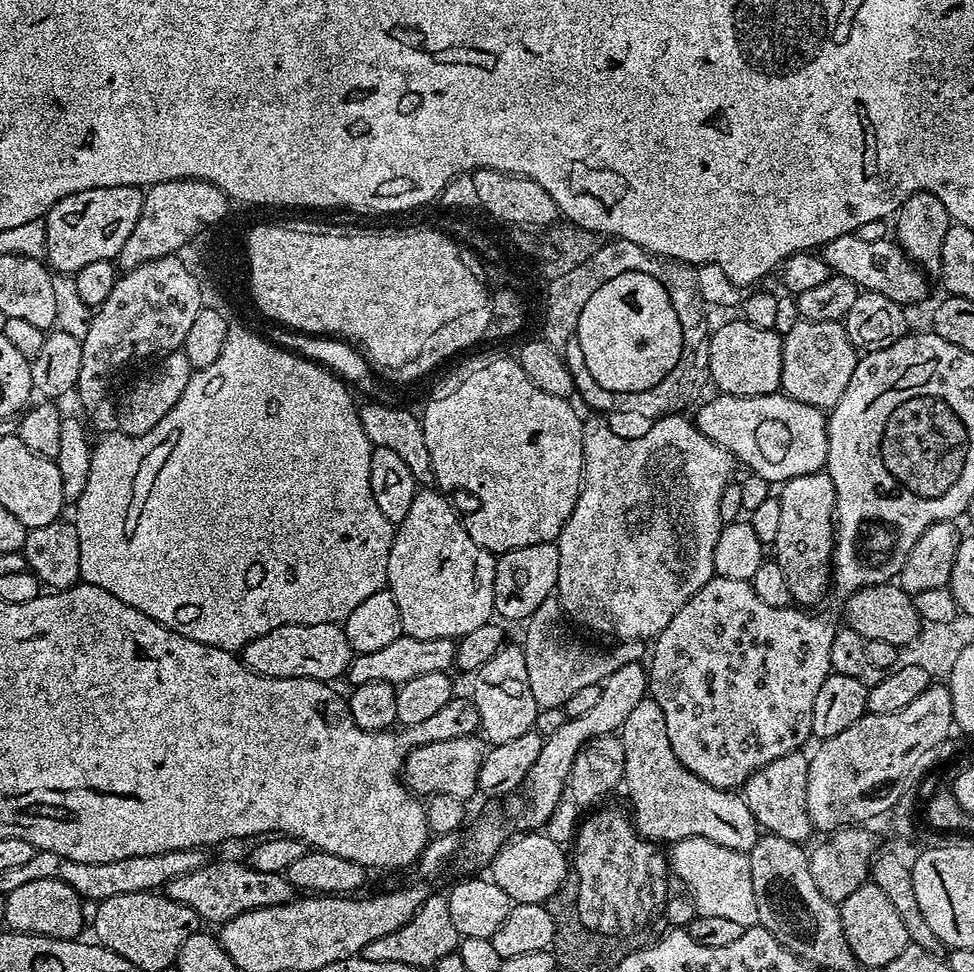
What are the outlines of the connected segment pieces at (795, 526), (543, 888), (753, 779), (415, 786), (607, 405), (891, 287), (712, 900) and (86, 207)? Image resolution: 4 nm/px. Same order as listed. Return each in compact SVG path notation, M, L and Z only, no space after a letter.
M827 471L814 474L802 474L798 478L790 478L779 485L778 499L782 506L778 538L774 545L774 559L782 566L782 574L786 574L786 583L790 585L793 601L800 606L812 606L824 596L824 587L829 587L830 577L834 572L832 547L836 545L836 495L834 482Z
M528 830L525 836L513 835L498 850L490 865L490 879L515 903L547 902L555 891L562 886L566 874L570 871L570 860L548 836L539 836L539 831Z
M797 750L774 758L770 763L751 772L742 785L744 801L750 810L750 814L754 814L757 825L765 833L781 836L798 845L803 845L805 843L804 839L810 834L813 835L814 832L812 820L808 817L808 811L806 810L806 778L808 777L809 757L807 755L803 756L802 753L803 751Z
M476 734L420 744L408 752L408 757L404 760L402 779L413 792L424 798L435 793L444 793L465 802L471 801L471 796L478 792L478 770L482 770L485 751L485 741Z
M578 338L572 340L572 344L568 344L568 356L564 360L570 370L570 377L573 379L575 395L581 396L585 406L593 408L596 411L593 413L596 414L625 412L628 416L641 416L644 422L658 420L661 416L675 416L685 411L683 408L688 404L687 396L691 394L692 388L696 388L700 384L698 377L688 376L684 366L678 366L670 374L666 374L666 378L662 378L662 382L658 382L658 386L654 386L650 390L641 392L606 390L606 386L598 386L598 382L594 382L594 377L590 375L590 370L586 370L586 358L582 358L582 346L578 346Z
M856 235L839 236L826 242L822 249L826 266L837 276L845 276L865 292L886 294L901 306L916 304L928 296L928 280L925 269L915 264L902 251L895 239L887 238L876 242L862 242Z
M691 836L675 841L670 848L670 859L675 879L692 891L695 911L715 914L717 918L730 918L742 927L759 925L758 905L754 903L754 882L750 878L750 862L745 853L712 842L710 838Z
M135 184L109 188L87 188L71 192L54 202L43 217L44 256L56 272L74 274L82 266L99 260L115 261L119 257L144 201L144 192Z

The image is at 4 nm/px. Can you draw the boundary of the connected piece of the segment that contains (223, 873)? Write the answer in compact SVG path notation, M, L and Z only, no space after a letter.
M232 860L204 864L193 872L181 871L170 881L170 888L172 899L196 911L201 921L216 920L215 922L222 922L251 908L282 904L294 896L294 889L289 884L287 875L254 870L247 862L235 864Z

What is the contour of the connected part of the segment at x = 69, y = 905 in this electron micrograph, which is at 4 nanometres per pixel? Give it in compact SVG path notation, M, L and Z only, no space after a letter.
M36 876L33 880L24 880L16 884L3 897L6 902L6 918L3 923L14 932L31 932L41 936L57 936L60 940L74 940L81 935L84 924L86 928L86 916L84 920L84 908L82 898L67 879L59 880L56 876Z

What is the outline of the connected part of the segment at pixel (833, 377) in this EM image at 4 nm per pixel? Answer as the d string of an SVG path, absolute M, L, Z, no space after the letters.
M799 319L789 333L782 336L782 378L784 395L815 408L830 410L842 398L856 369L858 349L850 342L840 320L808 321Z

